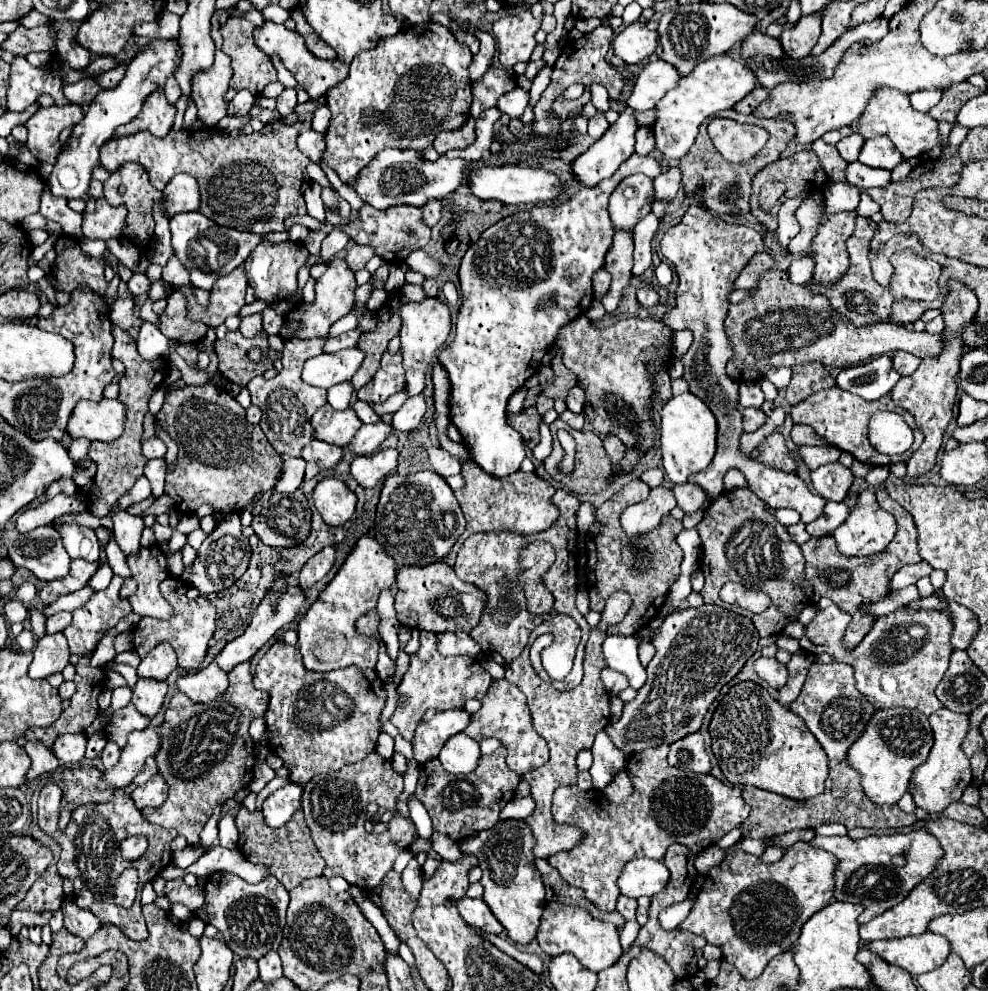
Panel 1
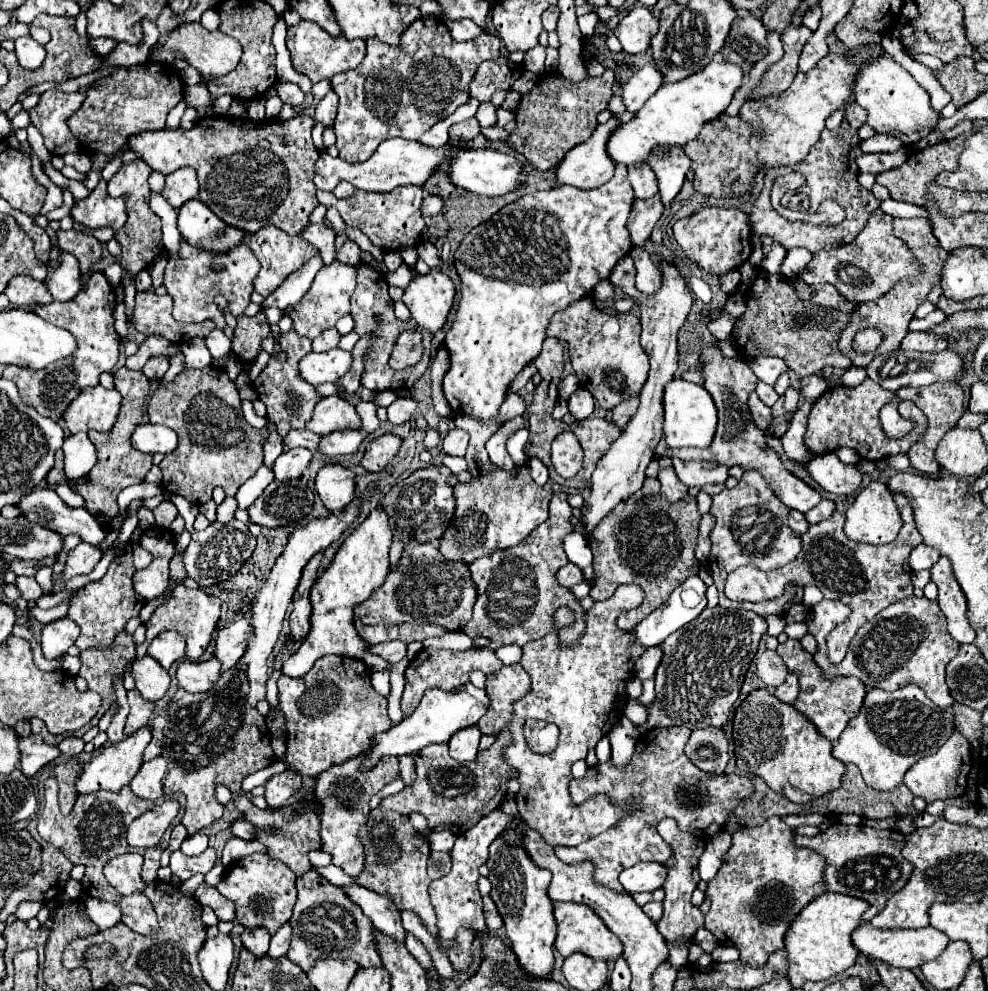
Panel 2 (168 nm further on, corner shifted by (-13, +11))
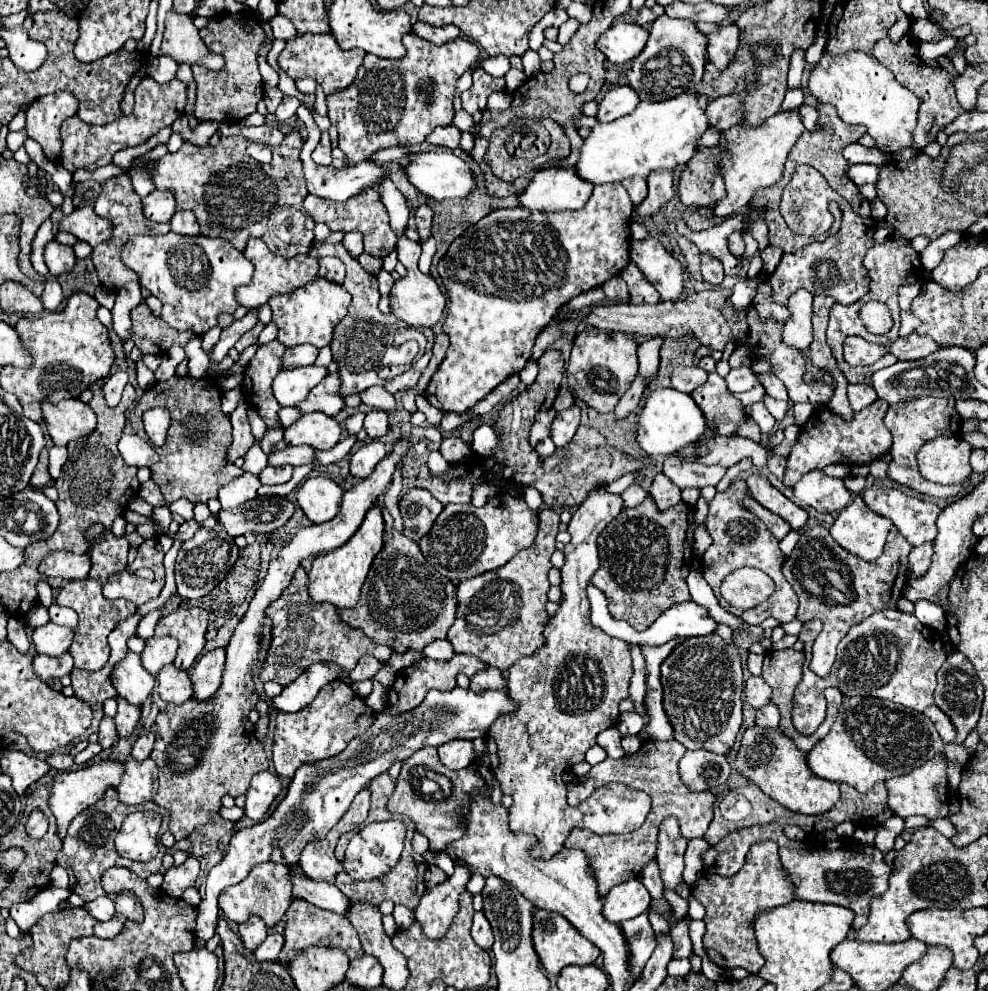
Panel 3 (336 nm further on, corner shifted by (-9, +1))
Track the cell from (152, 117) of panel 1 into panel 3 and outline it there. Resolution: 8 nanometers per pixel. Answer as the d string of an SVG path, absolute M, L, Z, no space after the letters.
M144 77L134 93L136 93L136 105L134 105L132 115L120 117L110 125L88 125L88 123L82 123L76 115L68 117L62 123L62 129L60 129L60 133L62 133L60 163L66 171L70 171L70 173L74 173L76 169L94 171L102 165L108 165L108 163L112 163L112 157L116 151L148 141L154 133L158 133L162 127L170 127L182 115L182 111L178 111L176 105L172 103L174 95L170 93L168 83L160 85L154 79Z

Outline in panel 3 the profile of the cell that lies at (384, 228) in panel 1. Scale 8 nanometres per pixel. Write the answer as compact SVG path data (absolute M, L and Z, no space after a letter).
M372 187L362 189L358 195L350 197L344 203L338 201L328 201L328 199L318 199L316 195L308 195L304 201L304 209L316 223L326 223L330 231L360 231L364 235L364 251L368 255L376 257L386 257L394 247L396 247L396 233L388 225L388 211L380 203L378 193Z

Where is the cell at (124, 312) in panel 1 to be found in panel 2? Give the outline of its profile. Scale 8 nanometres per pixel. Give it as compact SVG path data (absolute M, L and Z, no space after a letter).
M152 289L140 291L136 293L132 325L144 335L162 333L162 337L170 337L170 341L178 343L184 343L194 337L206 337L216 327L214 321L178 323L172 317L172 309L174 309L174 299L170 295L158 297Z

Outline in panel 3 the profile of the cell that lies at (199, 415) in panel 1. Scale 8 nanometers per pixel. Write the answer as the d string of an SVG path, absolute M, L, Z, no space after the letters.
M172 377L164 383L154 383L136 407L130 413L132 429L138 435L144 435L142 415L144 411L162 405L172 415L172 425L168 429L166 443L158 449L160 461L152 465L152 481L160 487L164 499L168 503L186 497L192 503L208 501L218 495L218 489L232 481L234 477L242 475L240 469L234 465L222 467L222 455L226 455L226 447L230 445L230 419L220 411L220 389L214 379L210 377Z

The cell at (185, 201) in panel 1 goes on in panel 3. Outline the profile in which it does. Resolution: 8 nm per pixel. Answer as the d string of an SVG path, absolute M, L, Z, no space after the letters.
M152 191L146 199L142 199L142 211L150 221L166 223L176 211L174 195L170 195L170 191Z

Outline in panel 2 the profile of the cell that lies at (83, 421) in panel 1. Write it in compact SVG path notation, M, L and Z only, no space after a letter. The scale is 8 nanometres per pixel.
M102 385L84 389L74 405L66 409L64 421L70 433L78 431L110 431L120 413L122 395L116 389L104 389Z

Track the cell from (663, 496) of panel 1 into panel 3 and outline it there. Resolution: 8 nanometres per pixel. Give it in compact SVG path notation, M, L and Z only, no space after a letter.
M658 473L652 481L652 487L650 487L650 495L652 499L656 501L658 509L666 509L666 507L672 507L674 503L680 503L680 489L670 481L666 479L666 475Z

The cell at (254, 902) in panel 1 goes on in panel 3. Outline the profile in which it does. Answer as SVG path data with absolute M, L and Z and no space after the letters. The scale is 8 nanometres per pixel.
M262 863L254 867L248 873L248 877L242 879L238 885L226 887L226 891L222 891L218 897L218 907L222 909L224 917L234 923L244 923L250 915L258 915L264 919L268 927L278 925L278 921L290 907L290 883L286 883L286 871L290 871L290 867L282 867L276 863Z

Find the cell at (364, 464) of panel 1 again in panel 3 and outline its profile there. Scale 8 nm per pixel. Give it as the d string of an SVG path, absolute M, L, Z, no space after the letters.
M378 439L364 443L352 457L350 457L350 473L356 479L364 479L376 467L380 459L386 457L386 445Z

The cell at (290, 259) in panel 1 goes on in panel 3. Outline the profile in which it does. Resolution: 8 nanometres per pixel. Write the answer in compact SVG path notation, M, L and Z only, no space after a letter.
M250 239L246 249L244 249L244 255L254 263L256 271L252 275L252 281L244 287L238 287L236 289L236 301L238 305L246 307L246 309L256 309L264 303L268 303L270 295L280 295L280 293L286 293L286 291L294 291L310 281L316 279L318 275L318 261L312 259L310 255L296 255L292 259L286 259L286 257L280 257L280 255L274 255L266 243L262 243L260 239Z

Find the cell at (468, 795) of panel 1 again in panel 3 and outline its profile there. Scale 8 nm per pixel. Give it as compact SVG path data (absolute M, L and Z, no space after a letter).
M422 747L402 763L396 789L388 801L388 811L412 819L416 831L428 837L430 851L442 851L446 843L452 843L452 839L458 839L458 835L462 835L454 823L454 819L458 819L458 815L454 815L454 811L458 811L458 803L462 803L470 791L486 791L486 795L490 795L492 779L492 769L482 763L472 763L466 769L452 771L438 759L436 747Z

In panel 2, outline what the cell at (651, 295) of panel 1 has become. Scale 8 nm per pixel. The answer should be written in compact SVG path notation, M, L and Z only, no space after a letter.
M642 249L630 251L634 263L636 263L636 287L642 293L656 293L662 287L662 273L656 269L656 265L650 261L648 253Z

